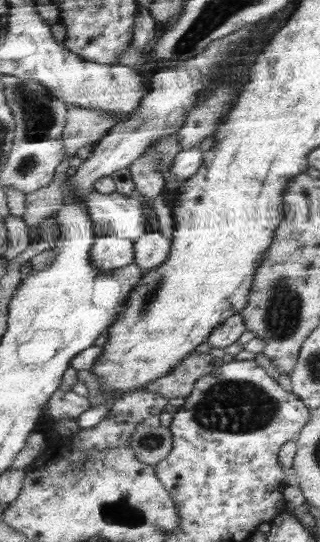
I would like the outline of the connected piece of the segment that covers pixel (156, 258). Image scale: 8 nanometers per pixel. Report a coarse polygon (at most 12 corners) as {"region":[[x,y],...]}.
{"region":[[158,213],[151,230],[134,242],[135,263],[146,271],[164,263],[172,247]]}

